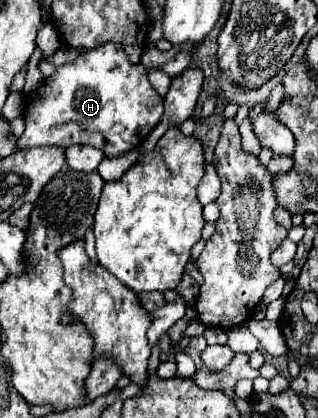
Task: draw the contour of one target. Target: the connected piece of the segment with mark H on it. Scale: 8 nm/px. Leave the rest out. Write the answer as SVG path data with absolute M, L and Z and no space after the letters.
M100 45L100 49L92 49L92 53L82 53L76 61L56 67L56 71L46 77L30 95L24 95L24 135L18 139L20 149L38 147L38 145L72 145L86 143L96 145L104 151L106 157L118 157L148 137L148 133L160 123L164 107L164 99L152 89L146 77L146 67L142 63L130 63L124 49L120 45Z

